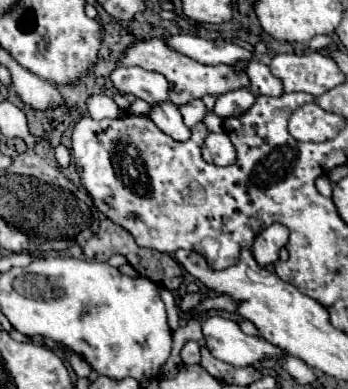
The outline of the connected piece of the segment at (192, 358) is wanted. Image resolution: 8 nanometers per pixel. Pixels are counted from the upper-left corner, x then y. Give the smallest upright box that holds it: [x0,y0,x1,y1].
[181,342,199,364]

